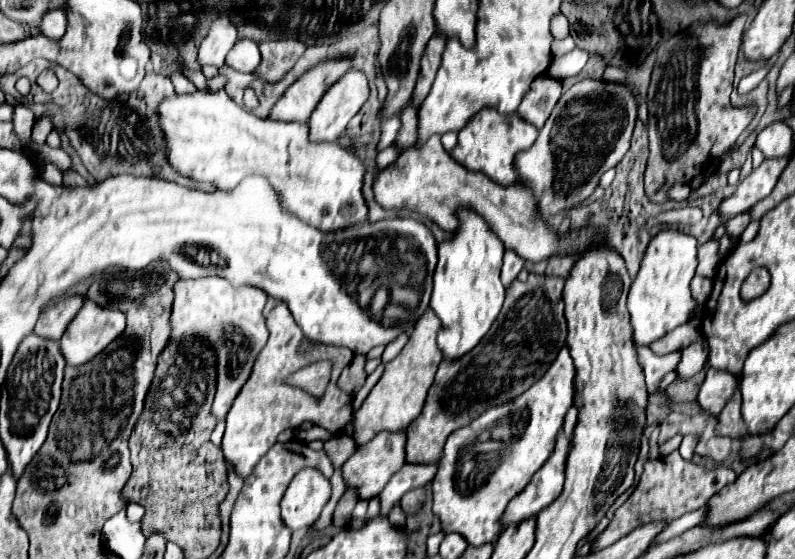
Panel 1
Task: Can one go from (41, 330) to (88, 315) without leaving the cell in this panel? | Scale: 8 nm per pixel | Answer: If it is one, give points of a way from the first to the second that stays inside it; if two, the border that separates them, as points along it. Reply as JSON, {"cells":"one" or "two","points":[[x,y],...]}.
{"cells":"two","points":[[59,342],[72,319],[76,317],[78,311],[82,308],[84,297]]}

